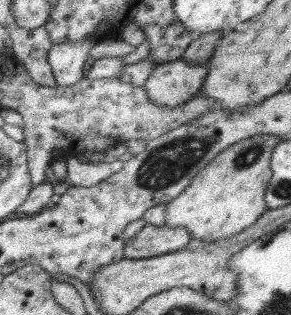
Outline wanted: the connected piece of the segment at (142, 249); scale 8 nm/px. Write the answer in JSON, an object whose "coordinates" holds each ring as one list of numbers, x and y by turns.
{"coordinates":[[145,224,145,227,125,241,124,257,127,259,147,259,172,251,183,249,192,237,184,227,155,227]]}

